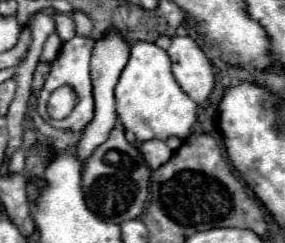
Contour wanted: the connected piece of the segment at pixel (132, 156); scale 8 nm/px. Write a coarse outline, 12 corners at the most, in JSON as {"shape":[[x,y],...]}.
{"shape":[[121,127],[83,167],[85,203],[105,221],[137,219],[151,169]]}

